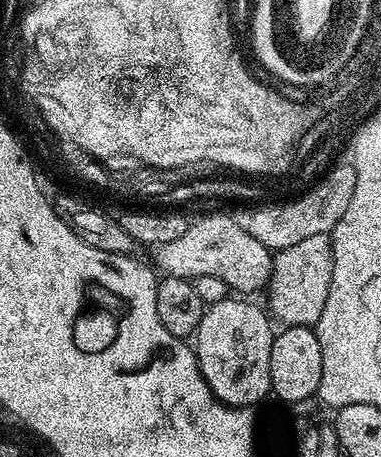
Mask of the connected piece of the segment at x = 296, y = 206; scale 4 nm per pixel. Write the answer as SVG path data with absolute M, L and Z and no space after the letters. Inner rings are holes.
M342 163L332 166L332 169L320 178L312 187L305 189L292 199L280 203L265 203L250 215L247 228L259 243L263 243L270 251L286 249L311 235L331 234L342 219L347 205L352 199L349 194L349 173L353 167L345 167Z

